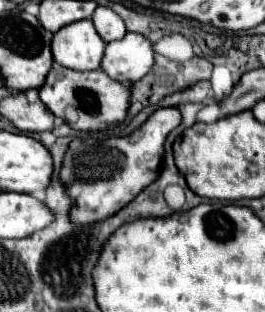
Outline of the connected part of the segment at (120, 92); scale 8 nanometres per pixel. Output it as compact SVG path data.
M54 65L48 73L44 85L38 89L42 103L60 119L64 119L72 129L78 131L106 131L118 127L128 115L128 105L132 103L130 85L122 85L102 69L92 73L82 73L74 69L64 69L62 65Z

